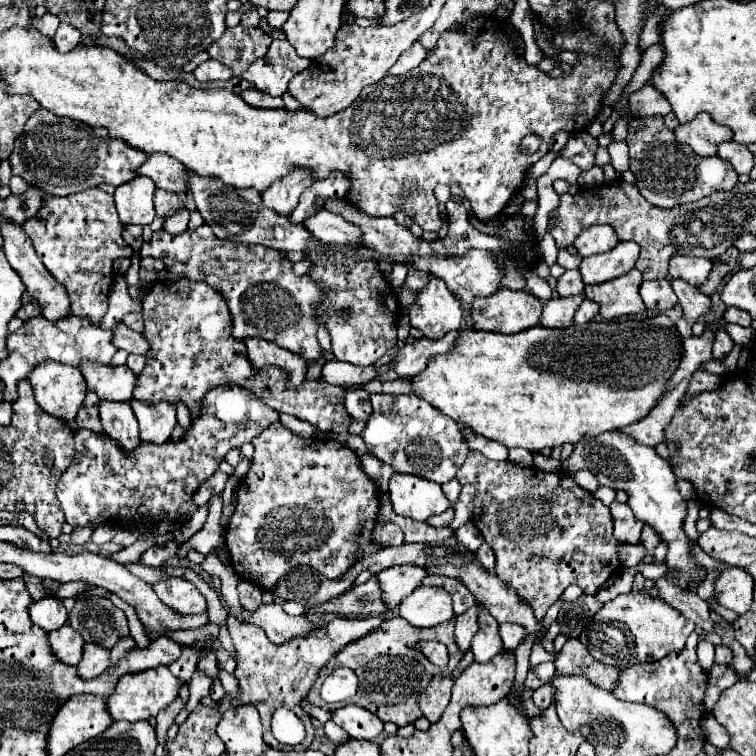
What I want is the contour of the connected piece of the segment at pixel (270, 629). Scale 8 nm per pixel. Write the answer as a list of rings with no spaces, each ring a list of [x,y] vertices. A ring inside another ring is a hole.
[[[260,604],[254,612],[244,612],[242,618],[248,624],[264,628],[266,636],[274,644],[284,644],[314,630],[306,616],[288,616],[280,604]]]

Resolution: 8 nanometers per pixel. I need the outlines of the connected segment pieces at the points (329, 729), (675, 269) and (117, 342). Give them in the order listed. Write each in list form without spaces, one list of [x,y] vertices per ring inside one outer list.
[[[332,720],[324,724],[324,734],[334,742],[334,744],[340,744],[340,742],[346,742],[348,740],[348,734],[344,730],[340,730]]]
[[[672,256],[670,260],[670,278],[686,280],[692,286],[700,286],[708,280],[712,270],[712,262],[708,258],[692,258],[692,256]]]
[[[118,322],[116,328],[114,328],[112,344],[114,344],[116,348],[126,350],[128,354],[146,354],[148,348],[150,348],[148,340],[146,340],[142,334],[138,334],[138,332],[126,328],[122,322]]]

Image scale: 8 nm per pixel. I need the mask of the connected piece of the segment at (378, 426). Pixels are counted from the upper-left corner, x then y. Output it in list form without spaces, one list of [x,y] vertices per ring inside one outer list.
[[[372,394],[370,402],[372,414],[366,422],[362,438],[372,456],[390,464],[396,472],[414,474],[438,484],[446,484],[456,476],[470,448],[454,420],[448,420],[448,416],[438,412],[432,404],[416,394]]]

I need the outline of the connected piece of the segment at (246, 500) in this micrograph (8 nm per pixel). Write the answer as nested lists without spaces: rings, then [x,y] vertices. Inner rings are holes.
[[[282,422],[270,424],[260,436],[256,436],[256,440],[252,440],[254,444],[254,458],[252,458],[252,466],[248,470],[248,474],[242,478],[240,488],[238,488],[238,502],[236,502],[236,510],[230,518],[230,524],[226,528],[226,548],[230,554],[230,562],[236,570],[240,570],[242,578],[250,578],[254,584],[258,584],[262,590],[272,590],[280,576],[284,576],[284,572],[306,564],[314,570],[318,570],[320,574],[324,574],[328,580],[334,580],[338,576],[342,576],[352,564],[356,564],[356,560],[360,560],[364,554],[372,554],[378,552],[380,548],[376,544],[372,544],[372,530],[376,524],[376,516],[378,516],[378,502],[380,502],[380,492],[376,488],[376,484],[372,484],[372,480],[368,478],[368,474],[364,472],[360,458],[344,444],[336,442],[336,440],[322,440],[322,438],[300,438],[294,432],[290,432],[286,426],[282,426]]]

